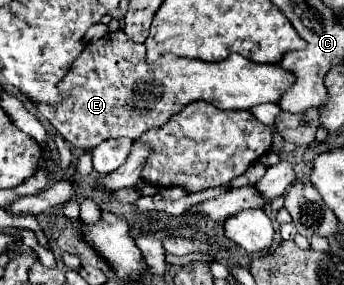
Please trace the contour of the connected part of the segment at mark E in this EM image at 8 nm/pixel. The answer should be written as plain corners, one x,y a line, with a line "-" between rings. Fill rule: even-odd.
121,30
105,34
101,40
91,42
75,58
63,80
57,84
61,92
61,102
57,104
37,104
41,116
45,116
55,130
75,148
95,148
97,144
111,138
129,138
135,140
151,128
167,124
175,114
179,114
187,104
203,100
221,110
249,110
251,106
263,102
279,102
283,92
295,84
295,76
283,70
279,64
255,64
239,54
231,54
221,62
205,62
197,58
181,58
175,54
165,54
153,64
145,60
145,46
131,42

